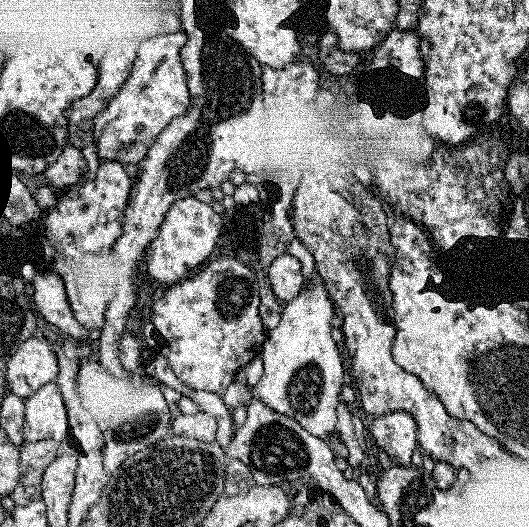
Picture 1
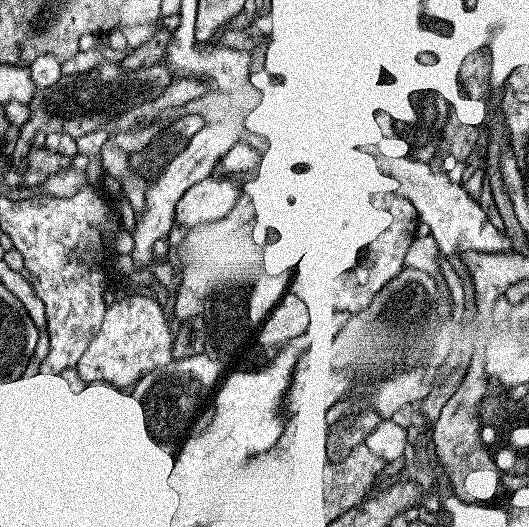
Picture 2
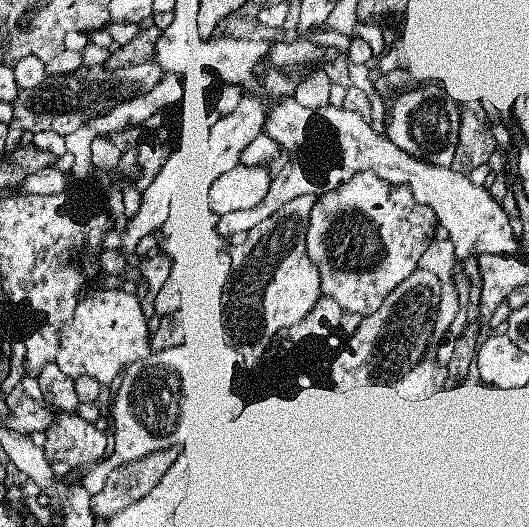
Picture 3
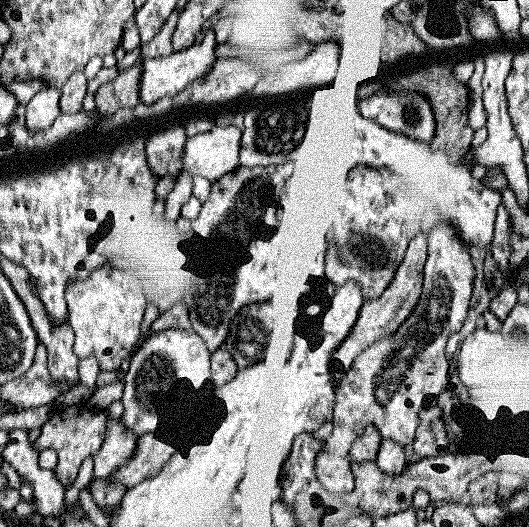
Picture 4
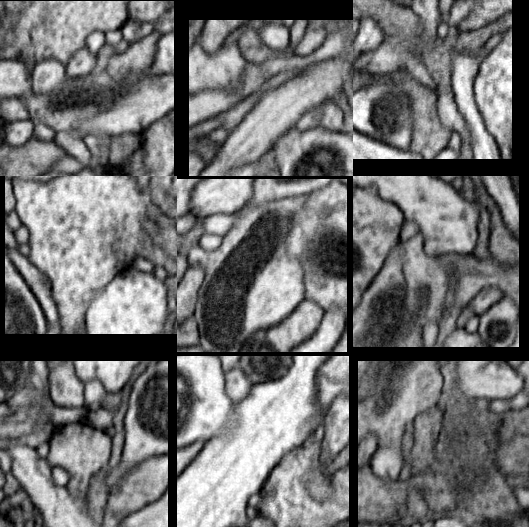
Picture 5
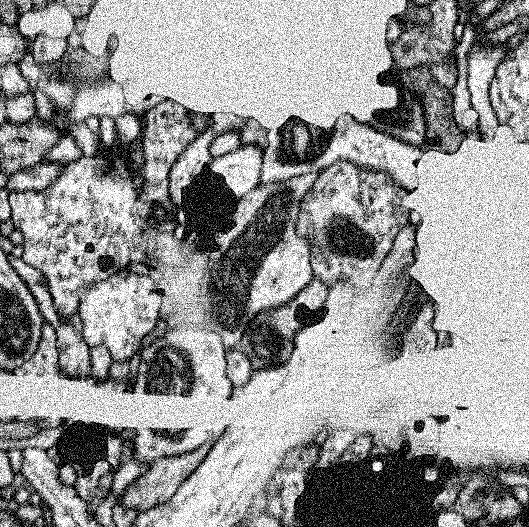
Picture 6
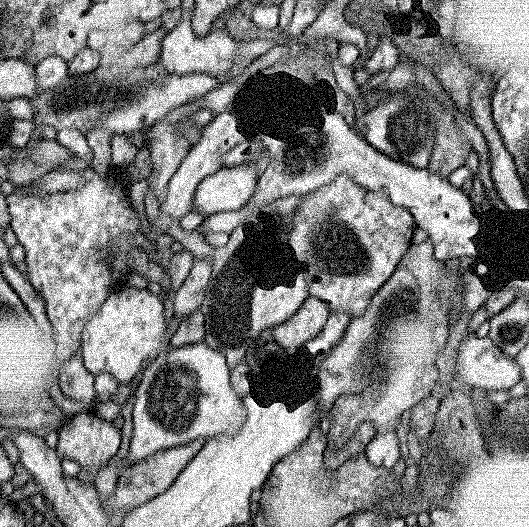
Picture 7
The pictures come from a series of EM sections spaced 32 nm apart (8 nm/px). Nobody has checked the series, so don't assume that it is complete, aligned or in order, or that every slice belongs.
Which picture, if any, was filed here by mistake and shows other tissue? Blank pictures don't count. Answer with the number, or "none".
1

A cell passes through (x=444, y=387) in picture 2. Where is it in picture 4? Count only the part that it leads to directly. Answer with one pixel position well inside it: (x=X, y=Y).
(x=429, y=441)

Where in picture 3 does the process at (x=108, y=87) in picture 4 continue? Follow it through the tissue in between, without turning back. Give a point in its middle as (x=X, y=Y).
(x=142, y=50)

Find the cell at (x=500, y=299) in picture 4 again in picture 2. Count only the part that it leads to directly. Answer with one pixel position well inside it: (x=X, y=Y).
(x=519, y=291)

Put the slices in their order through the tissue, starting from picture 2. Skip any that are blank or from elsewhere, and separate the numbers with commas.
2, 3, 7, 5, 6, 4

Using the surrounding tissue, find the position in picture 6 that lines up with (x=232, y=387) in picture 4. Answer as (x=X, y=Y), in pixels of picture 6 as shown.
(x=246, y=389)

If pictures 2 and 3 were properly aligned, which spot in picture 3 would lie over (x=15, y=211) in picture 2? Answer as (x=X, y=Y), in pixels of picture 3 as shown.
(x=1, y=209)

